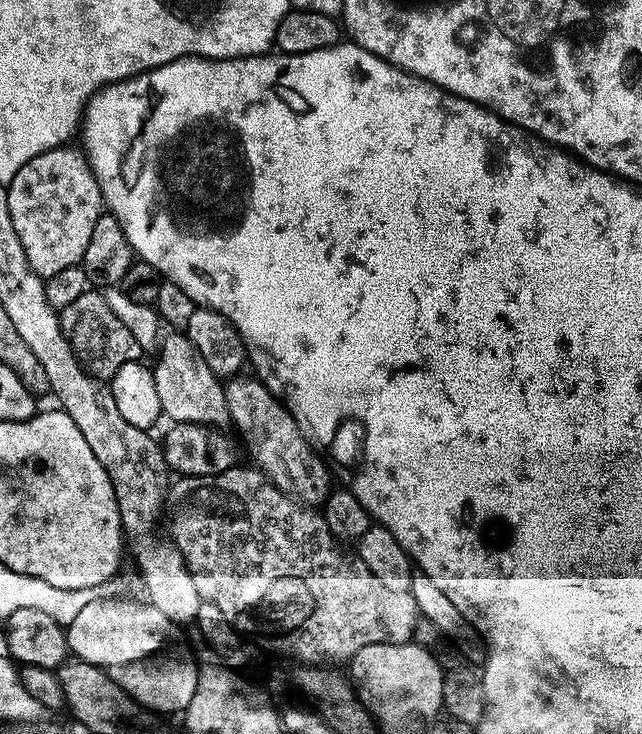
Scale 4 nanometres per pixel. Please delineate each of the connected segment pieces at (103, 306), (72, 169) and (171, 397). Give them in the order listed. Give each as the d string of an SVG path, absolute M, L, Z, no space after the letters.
M90 290L82 294L82 298L70 302L70 306L59 309L58 315L60 329L70 342L74 354L80 359L80 365L96 380L111 381L112 376L118 374L118 370L126 362L141 359L142 351L138 342L99 291Z
M61 146L30 158L14 174L12 181L6 185L8 189L8 205L10 219L14 222L14 230L18 230L18 238L22 242L22 250L26 250L26 262L41 278L58 274L61 270L77 267L86 254L86 246L90 246L90 233L94 231L94 222L105 211L104 195L96 181L96 175L88 164L87 155L79 147Z
M172 330L159 341L156 364L152 368L154 374L154 386L158 386L158 402L160 411L169 421L177 424L206 424L209 426L224 426L229 423L228 407L226 406L226 394L222 380L211 372L206 362L202 362L202 354L194 350L194 346L188 341L187 335L180 330Z

